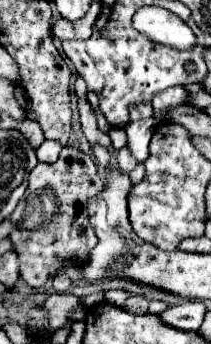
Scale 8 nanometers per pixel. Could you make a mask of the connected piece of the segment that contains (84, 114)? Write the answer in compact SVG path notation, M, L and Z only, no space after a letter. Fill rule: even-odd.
M80 101L80 103L78 103L78 109L80 109L82 131L84 131L86 139L90 141L90 145L104 145L104 143L98 143L98 137L94 135L94 133L96 133L96 115L94 115L94 111L92 111L90 103Z

